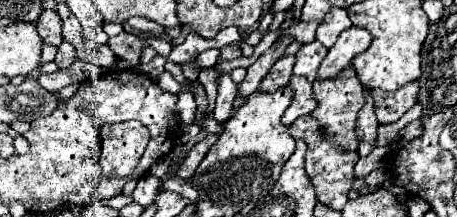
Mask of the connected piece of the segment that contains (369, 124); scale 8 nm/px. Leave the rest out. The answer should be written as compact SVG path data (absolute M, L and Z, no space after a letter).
M366 92L366 102L360 108L360 114L356 118L356 136L358 136L358 142L360 142L360 148L358 148L360 156L368 156L370 150L374 148L376 130L378 130L378 120L374 116L372 96L370 96L370 92Z

